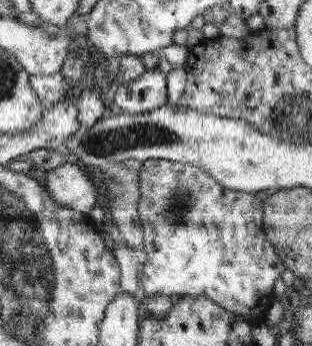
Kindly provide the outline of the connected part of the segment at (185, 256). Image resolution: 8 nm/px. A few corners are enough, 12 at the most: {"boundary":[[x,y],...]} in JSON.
{"boundary":[[192,164],[137,171],[150,294],[261,320],[284,269],[263,200]]}

